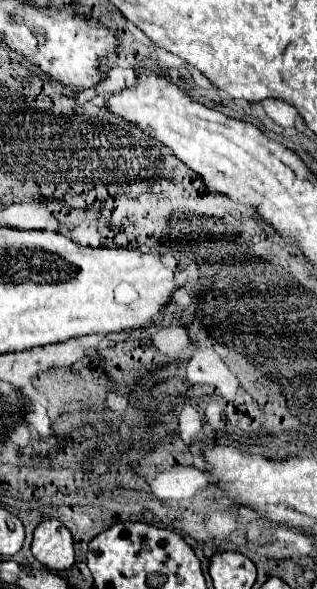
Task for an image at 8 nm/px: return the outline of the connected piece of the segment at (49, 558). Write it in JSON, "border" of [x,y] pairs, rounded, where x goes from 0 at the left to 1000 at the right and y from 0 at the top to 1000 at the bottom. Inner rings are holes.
{"border":[[[177,881],[132,885],[107,902],[107,946],[164,969],[202,969],[233,959],[233,919],[221,902]]]}

